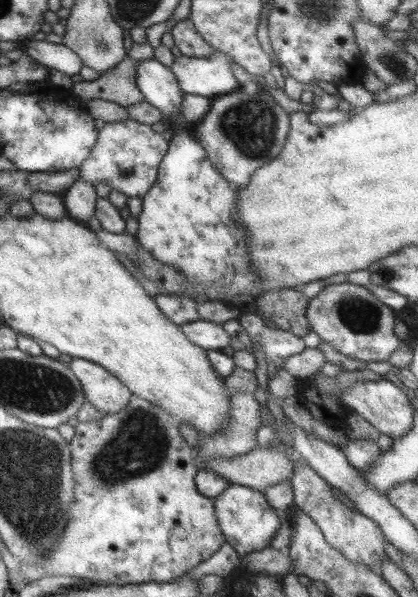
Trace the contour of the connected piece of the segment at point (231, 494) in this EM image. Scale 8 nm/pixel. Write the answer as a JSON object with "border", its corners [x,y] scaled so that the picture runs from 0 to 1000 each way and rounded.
{"border":[[[548,809],[548,814],[533,817],[529,827],[510,838],[510,859],[514,859],[519,879],[538,899],[538,908],[567,925],[572,938],[596,925],[644,916],[653,894],[667,884],[667,866],[644,848],[624,822]]]}

